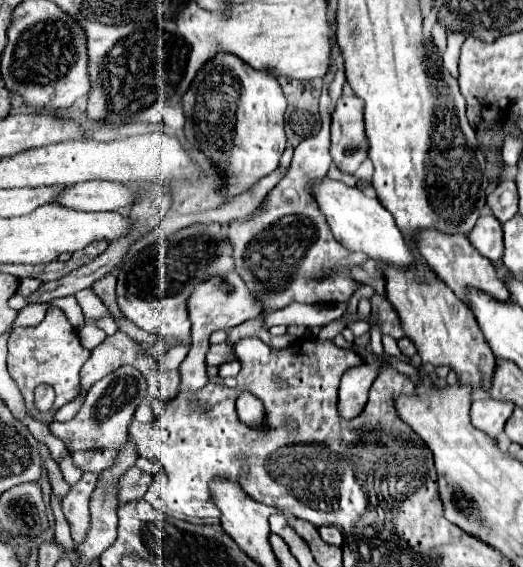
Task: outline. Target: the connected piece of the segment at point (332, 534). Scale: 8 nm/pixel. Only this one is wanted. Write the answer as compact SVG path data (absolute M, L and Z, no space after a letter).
M321 527L319 533L321 533L321 537L323 537L327 543L341 547L343 537L341 537L341 531L339 531L339 529L335 529L335 527Z

